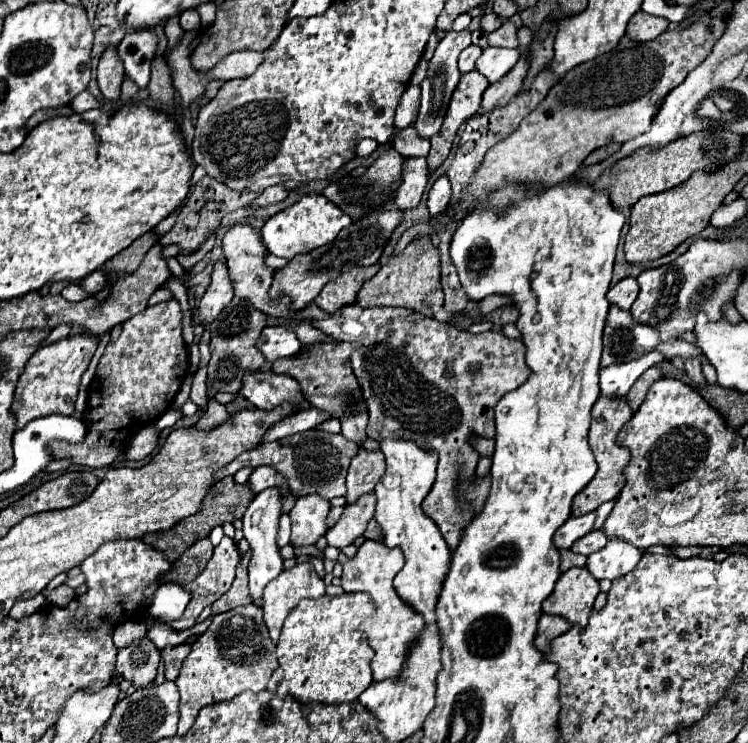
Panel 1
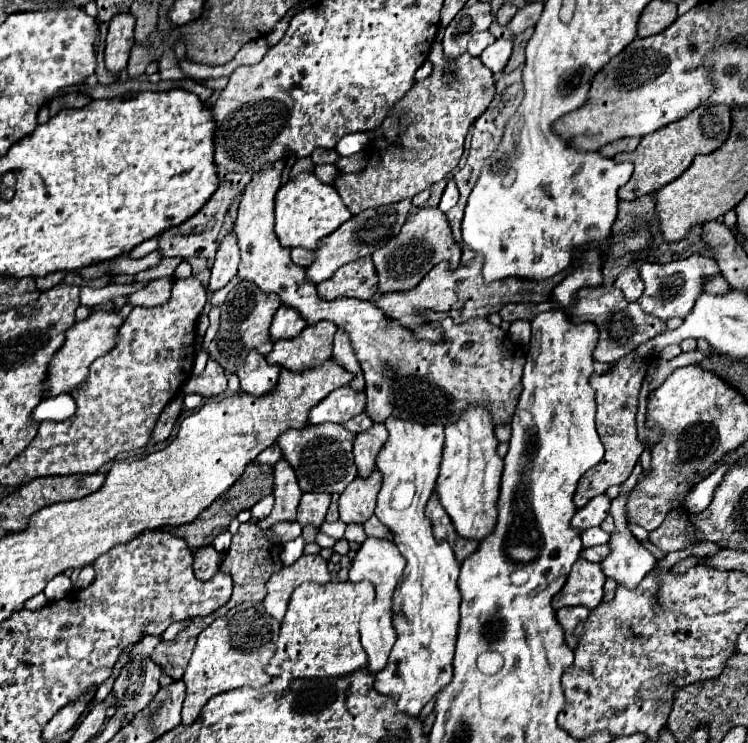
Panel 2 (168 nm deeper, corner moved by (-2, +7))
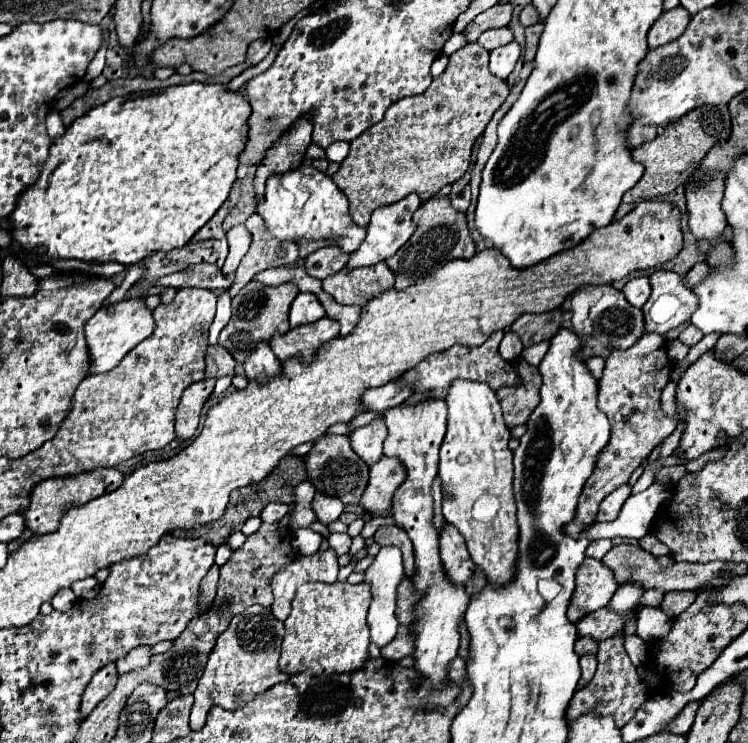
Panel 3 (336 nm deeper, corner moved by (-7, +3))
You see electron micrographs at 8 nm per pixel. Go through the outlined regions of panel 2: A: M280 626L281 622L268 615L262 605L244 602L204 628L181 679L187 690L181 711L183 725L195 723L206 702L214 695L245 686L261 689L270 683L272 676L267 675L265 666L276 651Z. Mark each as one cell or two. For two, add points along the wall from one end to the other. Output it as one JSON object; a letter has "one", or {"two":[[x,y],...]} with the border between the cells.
{"A":"one"}

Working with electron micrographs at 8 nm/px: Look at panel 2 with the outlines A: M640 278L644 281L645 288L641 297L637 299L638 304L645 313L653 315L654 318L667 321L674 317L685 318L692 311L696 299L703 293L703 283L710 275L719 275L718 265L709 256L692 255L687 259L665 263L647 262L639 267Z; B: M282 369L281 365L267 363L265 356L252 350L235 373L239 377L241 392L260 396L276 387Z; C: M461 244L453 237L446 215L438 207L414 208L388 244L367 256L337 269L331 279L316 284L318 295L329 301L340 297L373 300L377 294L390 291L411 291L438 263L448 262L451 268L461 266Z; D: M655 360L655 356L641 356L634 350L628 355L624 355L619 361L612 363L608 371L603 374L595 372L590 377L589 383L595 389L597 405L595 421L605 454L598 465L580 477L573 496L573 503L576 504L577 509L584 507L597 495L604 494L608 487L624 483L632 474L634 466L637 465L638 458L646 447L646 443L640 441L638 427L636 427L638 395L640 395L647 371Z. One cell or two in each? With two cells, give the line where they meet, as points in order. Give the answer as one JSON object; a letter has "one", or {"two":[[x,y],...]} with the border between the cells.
{"A":"one","B":"one","C":{"two":[[371,256],[371,261],[375,266],[376,290],[378,292]]},"D":"one"}

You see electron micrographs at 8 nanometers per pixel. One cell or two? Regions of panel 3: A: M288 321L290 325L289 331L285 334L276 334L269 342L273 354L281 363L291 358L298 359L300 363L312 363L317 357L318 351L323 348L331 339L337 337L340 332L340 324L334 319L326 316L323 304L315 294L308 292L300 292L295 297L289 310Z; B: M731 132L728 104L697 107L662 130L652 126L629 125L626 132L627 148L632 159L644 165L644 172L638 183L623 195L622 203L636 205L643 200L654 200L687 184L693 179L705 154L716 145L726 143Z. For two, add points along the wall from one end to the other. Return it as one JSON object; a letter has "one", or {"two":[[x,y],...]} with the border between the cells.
{"A":{"two":[[326,316],[314,322],[290,328]]},"B":{"two":[[658,130],[651,140],[643,142],[630,150]]}}

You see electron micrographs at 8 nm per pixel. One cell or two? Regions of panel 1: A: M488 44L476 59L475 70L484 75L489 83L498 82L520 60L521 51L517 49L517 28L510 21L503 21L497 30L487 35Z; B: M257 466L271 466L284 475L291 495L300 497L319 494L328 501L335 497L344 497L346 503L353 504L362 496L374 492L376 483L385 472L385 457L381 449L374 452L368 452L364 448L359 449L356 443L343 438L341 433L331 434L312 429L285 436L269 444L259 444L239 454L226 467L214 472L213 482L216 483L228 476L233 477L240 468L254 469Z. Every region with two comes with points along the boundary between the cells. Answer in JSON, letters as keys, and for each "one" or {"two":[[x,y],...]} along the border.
{"A":{"two":[[489,46],[503,46],[516,48]]},"B":{"two":[[359,449],[351,458],[347,467],[344,479],[346,488],[344,496]]}}

